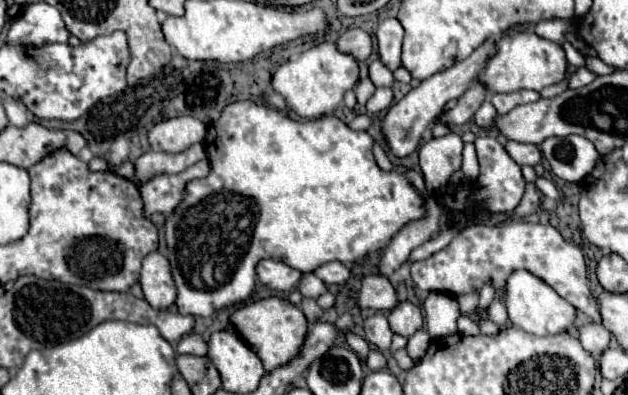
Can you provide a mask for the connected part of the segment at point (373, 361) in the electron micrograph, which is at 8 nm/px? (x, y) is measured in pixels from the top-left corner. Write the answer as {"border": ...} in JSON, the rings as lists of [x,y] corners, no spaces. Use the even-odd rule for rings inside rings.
{"border":[[[371,351],[369,357],[367,357],[367,365],[369,365],[373,371],[377,371],[377,369],[385,369],[385,367],[387,367],[387,359],[383,357],[383,353],[379,353],[379,351]]]}

